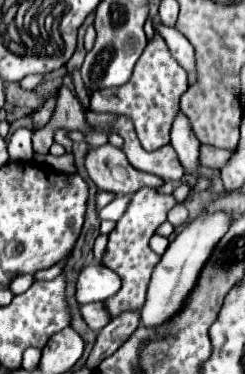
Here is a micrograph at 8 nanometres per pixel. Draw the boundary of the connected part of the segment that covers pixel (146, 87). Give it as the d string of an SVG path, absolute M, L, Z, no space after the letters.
M156 34L154 40L142 52L142 56L138 58L132 78L118 88L96 90L90 98L89 108L98 113L126 114L134 122L142 148L158 150L170 142L170 122L178 112L178 102L180 96L186 92L186 86L188 86L186 70L178 66L178 62L174 62L170 52L166 50L166 44Z

